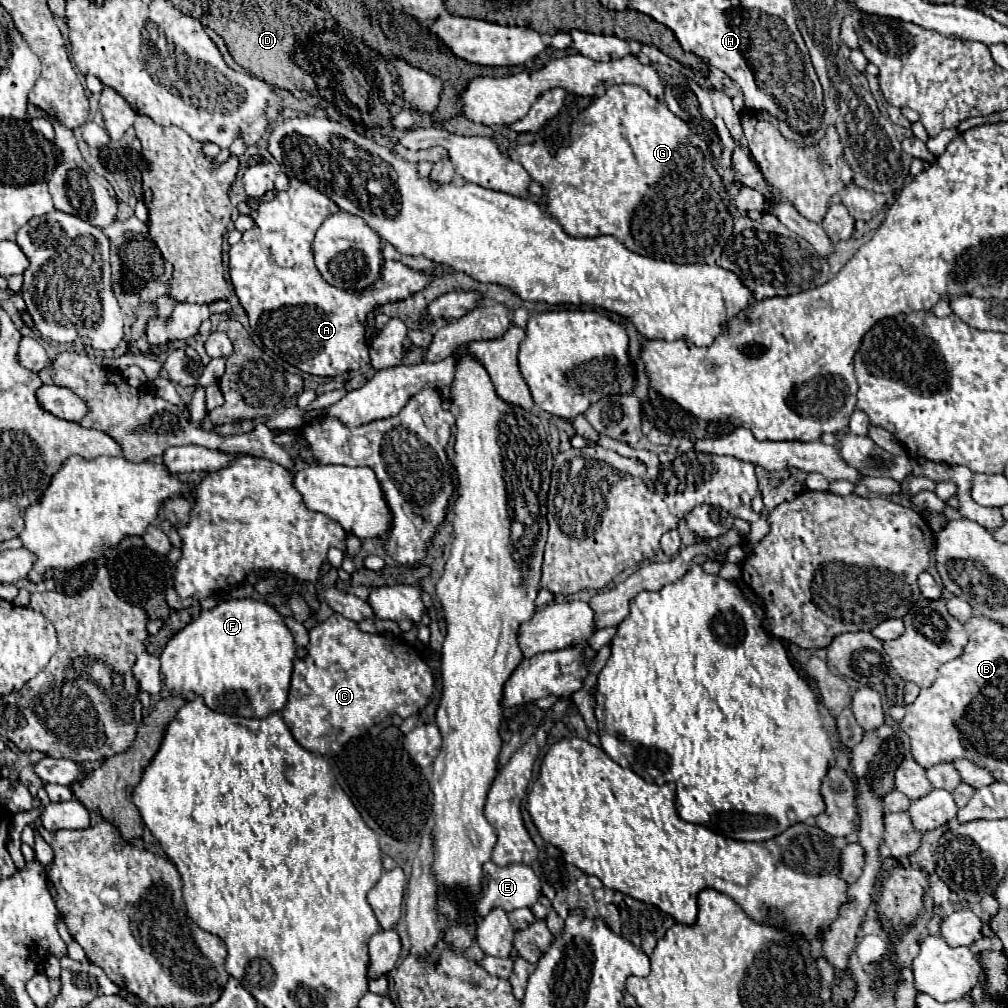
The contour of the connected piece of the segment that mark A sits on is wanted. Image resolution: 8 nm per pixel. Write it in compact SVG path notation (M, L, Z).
M292 179L288 191L278 193L272 201L262 203L258 207L258 211L254 213L254 227L250 231L244 231L242 239L236 245L232 245L228 253L230 279L240 299L240 305L244 307L250 319L250 329L262 339L264 345L268 331L268 337L272 339L274 347L278 347L278 355L284 361L288 361L304 373L320 377L336 377L346 371L358 371L366 367L370 363L370 357L364 341L364 317L376 307L412 297L414 293L426 289L430 283L426 275L406 267L400 261L386 261L384 273L380 273L376 283L366 287L364 291L344 291L326 283L314 265L312 239L320 223L336 211L338 207L326 195L320 195L320 191L308 187L308 183Z

